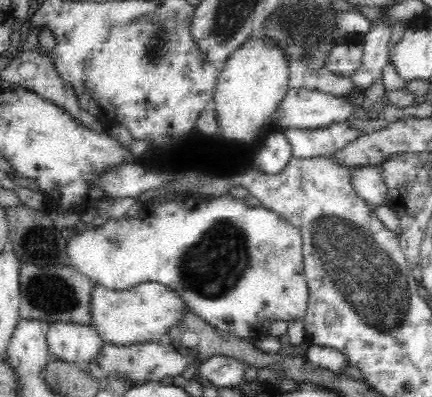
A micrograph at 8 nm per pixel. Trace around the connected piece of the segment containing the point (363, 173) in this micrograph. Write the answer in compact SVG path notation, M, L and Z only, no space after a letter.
M366 165L352 168L350 183L354 191L362 197L370 206L390 206L390 194L388 187L384 185L384 179L380 176L380 166Z

